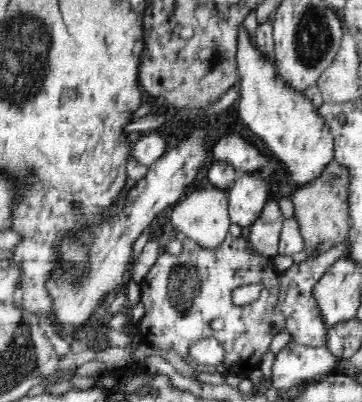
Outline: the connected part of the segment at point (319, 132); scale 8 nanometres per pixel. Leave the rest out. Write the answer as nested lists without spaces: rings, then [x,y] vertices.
[[[244,26],[240,28],[236,57],[240,80],[237,110],[241,120],[263,140],[271,156],[287,170],[287,176],[295,186],[312,184],[324,175],[335,159],[335,141],[325,119],[303,92],[292,90],[278,80],[274,59],[262,56],[256,42],[250,41]]]

